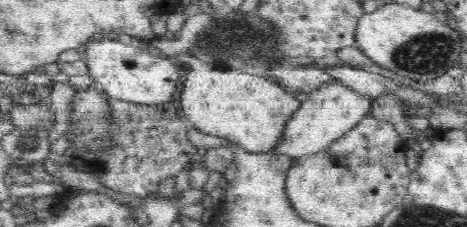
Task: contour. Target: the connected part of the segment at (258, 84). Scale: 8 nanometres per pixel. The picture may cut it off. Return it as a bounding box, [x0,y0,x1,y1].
[180,56,302,153]

